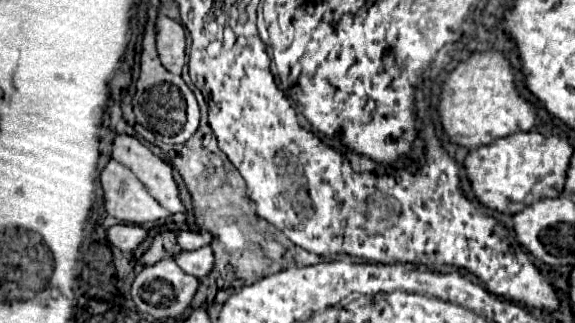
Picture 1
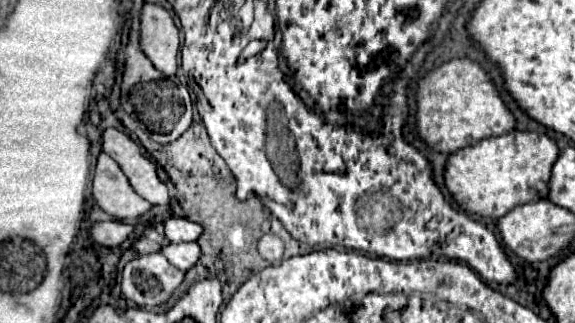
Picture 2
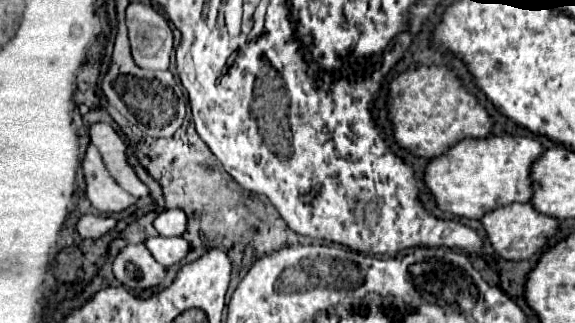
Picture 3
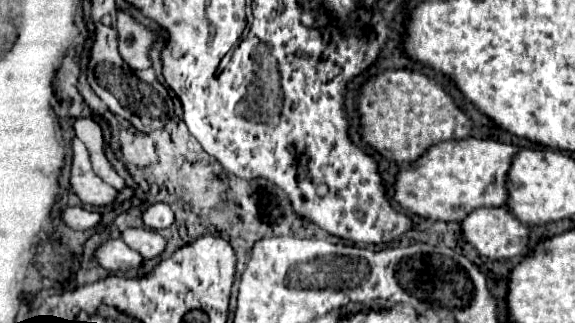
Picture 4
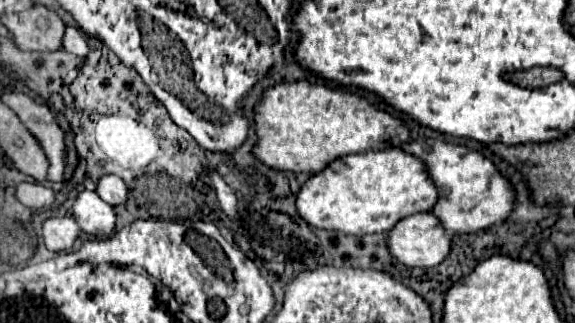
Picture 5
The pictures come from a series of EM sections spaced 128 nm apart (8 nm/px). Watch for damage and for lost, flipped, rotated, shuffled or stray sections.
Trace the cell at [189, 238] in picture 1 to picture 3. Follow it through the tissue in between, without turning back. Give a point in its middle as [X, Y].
[172, 223]

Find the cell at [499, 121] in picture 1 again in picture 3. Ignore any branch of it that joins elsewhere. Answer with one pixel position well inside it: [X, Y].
[430, 111]

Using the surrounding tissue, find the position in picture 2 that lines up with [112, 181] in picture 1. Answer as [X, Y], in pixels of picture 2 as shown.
[112, 181]

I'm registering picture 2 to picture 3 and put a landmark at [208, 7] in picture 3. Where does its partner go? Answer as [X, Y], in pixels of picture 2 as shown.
[208, 7]

